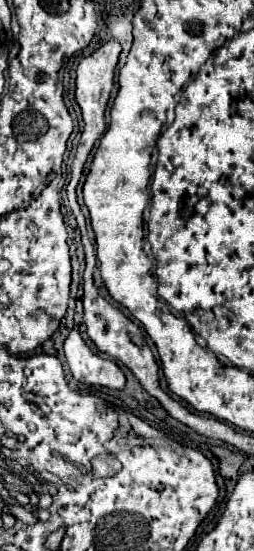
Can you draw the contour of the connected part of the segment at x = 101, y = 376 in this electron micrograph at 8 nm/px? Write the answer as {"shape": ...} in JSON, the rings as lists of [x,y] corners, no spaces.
{"shape":[[[73,327],[65,339],[65,359],[71,375],[87,385],[103,385],[111,389],[123,389],[125,375],[117,363],[97,355]]]}

